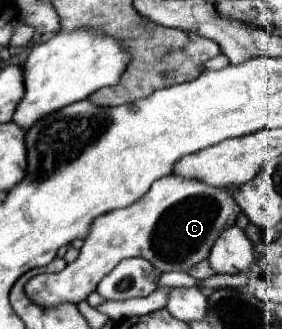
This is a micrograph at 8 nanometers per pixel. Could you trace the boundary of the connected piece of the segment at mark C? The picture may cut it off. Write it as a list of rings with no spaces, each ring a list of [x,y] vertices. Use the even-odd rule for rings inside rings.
[[[179,176],[159,178],[141,202],[133,202],[133,206],[125,206],[125,210],[101,214],[101,218],[93,222],[93,230],[85,236],[77,260],[67,264],[63,272],[33,276],[25,284],[27,298],[41,304],[41,308],[61,306],[65,302],[79,304],[95,292],[99,280],[107,276],[123,258],[133,256],[153,262],[153,266],[161,272],[187,272],[209,256],[209,250],[221,230],[231,226],[241,212],[229,190],[235,188],[211,188],[203,182],[185,180]]]

